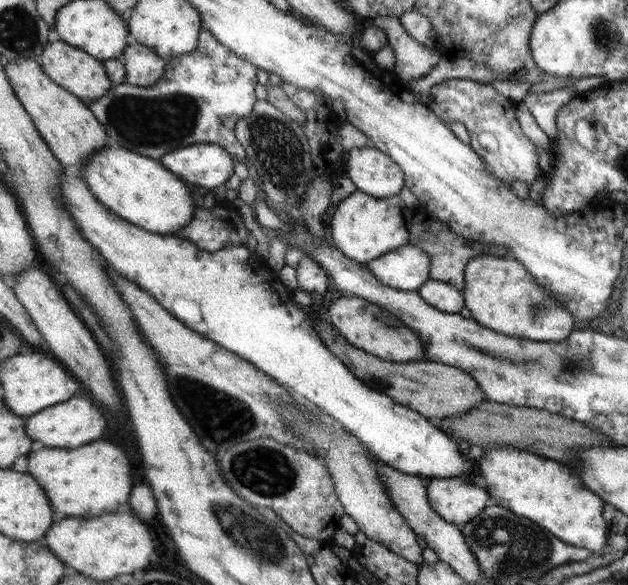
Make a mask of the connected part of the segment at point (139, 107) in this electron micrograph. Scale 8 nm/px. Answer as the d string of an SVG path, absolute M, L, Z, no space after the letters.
M203 27L199 33L197 48L190 53L168 59L168 67L156 84L150 87L117 83L118 91L107 93L88 103L89 108L108 130L109 140L117 146L160 160L166 153L174 152L193 144L220 145L234 159L246 160L245 147L236 139L236 119L249 116L258 100L254 95L257 84L257 66L238 57L229 47L222 45L210 30Z

